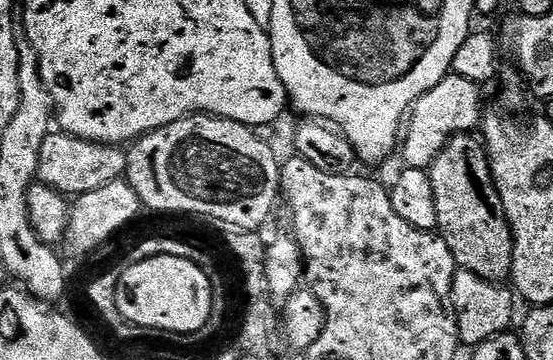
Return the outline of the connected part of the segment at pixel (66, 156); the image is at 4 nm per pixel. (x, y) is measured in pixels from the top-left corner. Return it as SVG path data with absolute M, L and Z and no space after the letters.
M52 132L44 140L38 153L37 181L63 196L77 196L96 192L104 184L119 181L126 172L126 154L116 146L99 146L84 142L70 134Z

